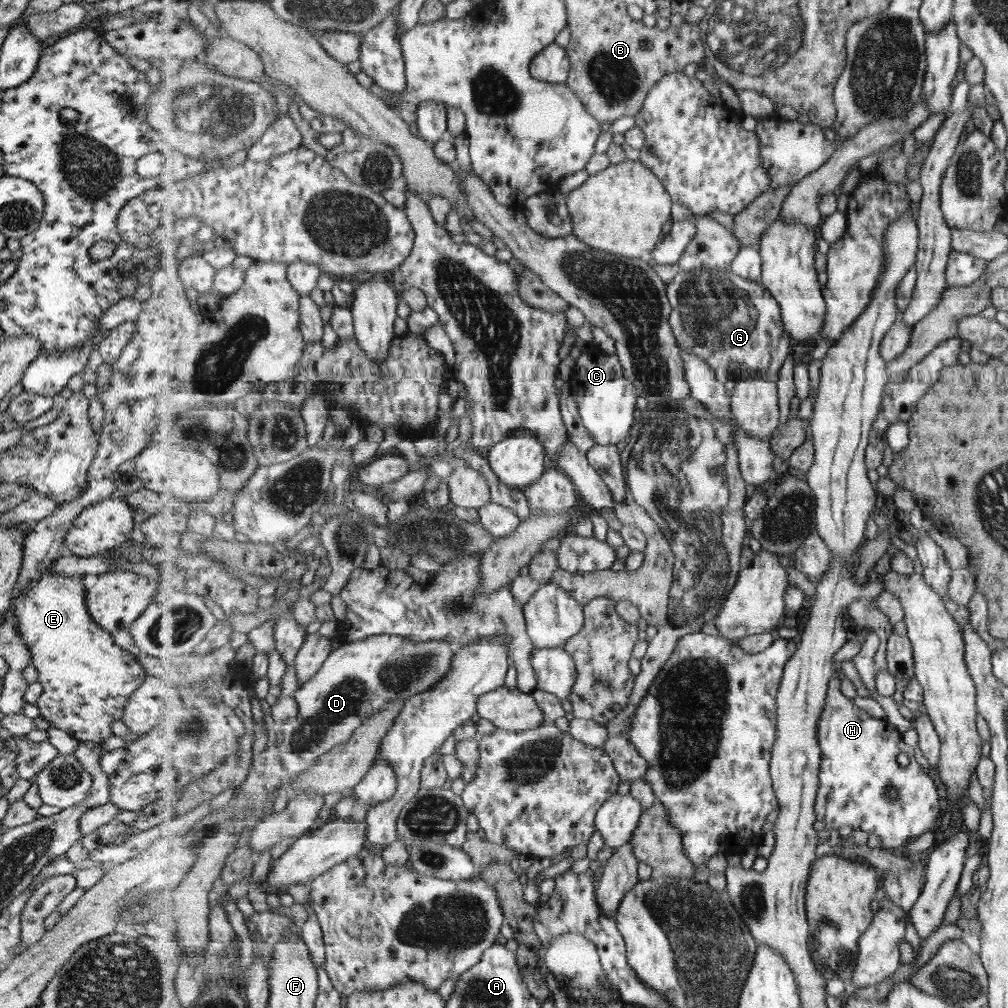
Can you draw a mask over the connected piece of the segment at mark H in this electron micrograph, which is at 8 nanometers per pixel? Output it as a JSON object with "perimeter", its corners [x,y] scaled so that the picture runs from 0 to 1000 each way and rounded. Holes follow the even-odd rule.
{"perimeter":[[[831,667],[824,674],[820,699],[816,704],[816,712],[813,714],[813,739],[816,744],[816,758],[815,767],[813,767],[812,794],[808,800],[810,808],[812,813],[818,816],[820,821],[831,823],[841,819],[861,828],[867,827],[872,831],[874,840],[884,842],[884,845],[892,845],[914,827],[926,823],[926,819],[930,817],[936,808],[936,802],[932,800],[932,782],[924,772],[924,766],[918,768],[912,756],[908,756],[906,742],[896,736],[896,728],[886,718],[866,712],[836,688],[835,674],[836,671]],[[896,747],[904,755],[900,760],[892,758],[892,748]]]}

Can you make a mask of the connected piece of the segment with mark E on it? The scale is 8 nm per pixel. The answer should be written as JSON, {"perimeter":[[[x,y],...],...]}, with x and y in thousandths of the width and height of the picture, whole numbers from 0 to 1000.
{"perimeter":[[[50,558],[50,562],[22,589],[11,595],[16,624],[30,649],[30,658],[37,666],[36,677],[43,682],[43,687],[34,698],[39,703],[39,711],[47,715],[49,721],[62,724],[76,735],[100,740],[111,729],[110,716],[122,711],[132,685],[144,676],[151,662],[114,640],[112,629],[91,616],[83,598],[85,582],[81,570],[62,571],[58,567],[50,567],[53,559]]]}

